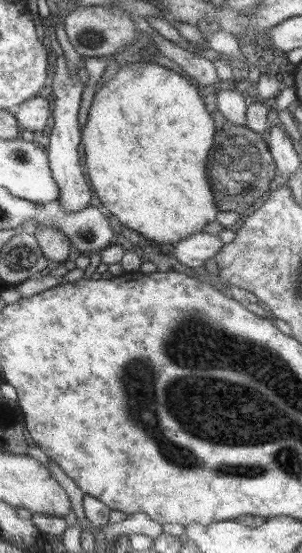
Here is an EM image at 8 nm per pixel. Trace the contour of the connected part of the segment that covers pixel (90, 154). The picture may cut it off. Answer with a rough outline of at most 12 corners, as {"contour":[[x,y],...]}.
{"contour":[[121,67],[81,131],[96,204],[175,244],[216,220],[212,115]]}

